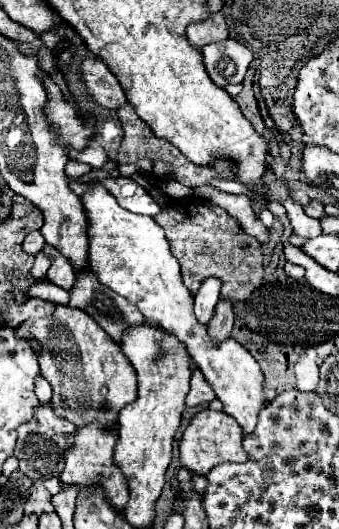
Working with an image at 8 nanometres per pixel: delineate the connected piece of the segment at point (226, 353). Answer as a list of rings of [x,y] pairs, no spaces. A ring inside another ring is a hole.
[[[96,184],[82,196],[82,206],[88,216],[88,260],[100,282],[112,288],[116,294],[132,302],[146,320],[162,326],[186,344],[192,362],[202,370],[208,384],[214,388],[216,398],[224,404],[224,412],[234,416],[244,428],[244,434],[254,432],[256,416],[266,404],[264,398],[264,376],[254,356],[234,338],[226,338],[216,344],[208,336],[208,326],[194,316],[194,294],[182,282],[180,264],[170,252],[170,242],[150,216],[134,214],[118,206],[116,198]]]

